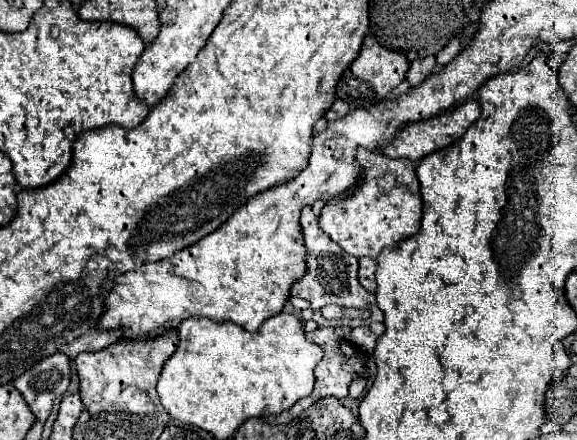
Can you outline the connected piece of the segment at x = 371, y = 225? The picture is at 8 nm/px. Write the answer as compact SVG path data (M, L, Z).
M358 148L358 162L364 168L364 178L356 190L346 198L330 200L320 214L320 228L344 252L354 258L376 258L382 248L410 238L420 230L422 196L414 162L406 158L388 158Z

